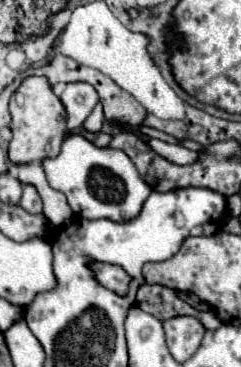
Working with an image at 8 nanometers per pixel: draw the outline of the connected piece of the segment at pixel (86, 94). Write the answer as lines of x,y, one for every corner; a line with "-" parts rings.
75,82
75,84
67,84
67,88
61,94
61,102
67,110
65,136
71,136
75,130
79,130
83,126
85,118
91,114
91,110
99,102
99,98
97,98
97,92
91,84

